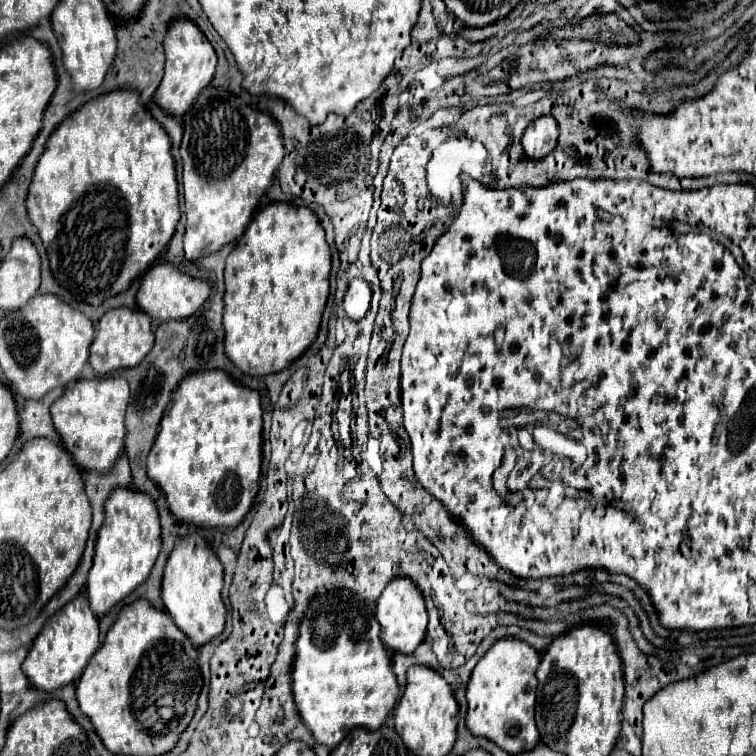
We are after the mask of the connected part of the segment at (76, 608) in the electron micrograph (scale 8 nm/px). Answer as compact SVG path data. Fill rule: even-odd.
M80 593L72 601L68 601L56 615L52 615L52 619L48 619L48 625L42 627L40 635L34 639L22 663L22 671L28 675L30 683L36 689L54 691L58 687L64 687L66 683L76 681L98 647L100 647L98 619L88 605L88 597Z

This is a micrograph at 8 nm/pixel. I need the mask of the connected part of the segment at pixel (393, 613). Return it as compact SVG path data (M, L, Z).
M392 579L388 587L382 591L376 607L376 619L380 623L380 639L384 647L394 649L398 653L412 653L424 639L428 615L424 605L424 595L420 595L420 589L410 579Z

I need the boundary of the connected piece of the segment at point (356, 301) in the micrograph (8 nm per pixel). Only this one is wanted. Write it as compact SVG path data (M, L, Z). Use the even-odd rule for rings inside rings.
M352 279L344 295L344 311L350 321L360 321L370 309L370 285L364 279Z

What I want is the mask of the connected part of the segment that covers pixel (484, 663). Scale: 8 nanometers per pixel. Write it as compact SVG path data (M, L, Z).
M502 637L484 653L484 657L474 667L468 689L468 713L466 727L472 735L486 737L510 755L530 751L538 745L538 729L534 723L536 705L536 667L540 665L540 655L528 643L516 637Z

